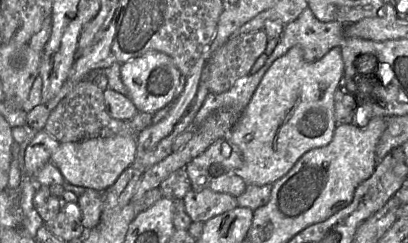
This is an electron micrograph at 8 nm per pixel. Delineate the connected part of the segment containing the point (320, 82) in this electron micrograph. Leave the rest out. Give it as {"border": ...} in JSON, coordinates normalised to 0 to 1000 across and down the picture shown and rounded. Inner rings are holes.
{"border":[[[718,189],[701,222],[672,251],[664,276],[645,313],[630,366],[625,370],[613,420],[596,457],[588,490],[561,547],[559,564],[583,605],[591,626],[596,679],[588,700],[588,724],[598,737],[605,761],[652,761],[672,757],[679,741],[703,716],[725,667],[757,617],[804,597],[816,568],[821,531],[828,510],[819,473],[821,387],[831,358],[836,358],[836,329],[843,305],[843,255],[833,193],[811,202],[799,226],[775,255],[750,255],[743,235],[743,206],[735,189]]]}

